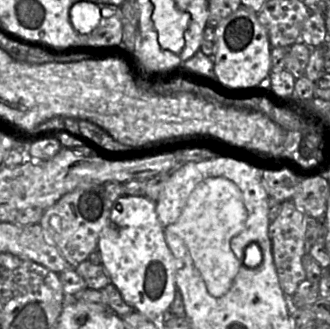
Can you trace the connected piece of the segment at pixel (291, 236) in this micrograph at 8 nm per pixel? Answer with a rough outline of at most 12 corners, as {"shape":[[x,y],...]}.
{"shape":[[289,199],[268,227],[281,289],[306,279],[304,212]]}

